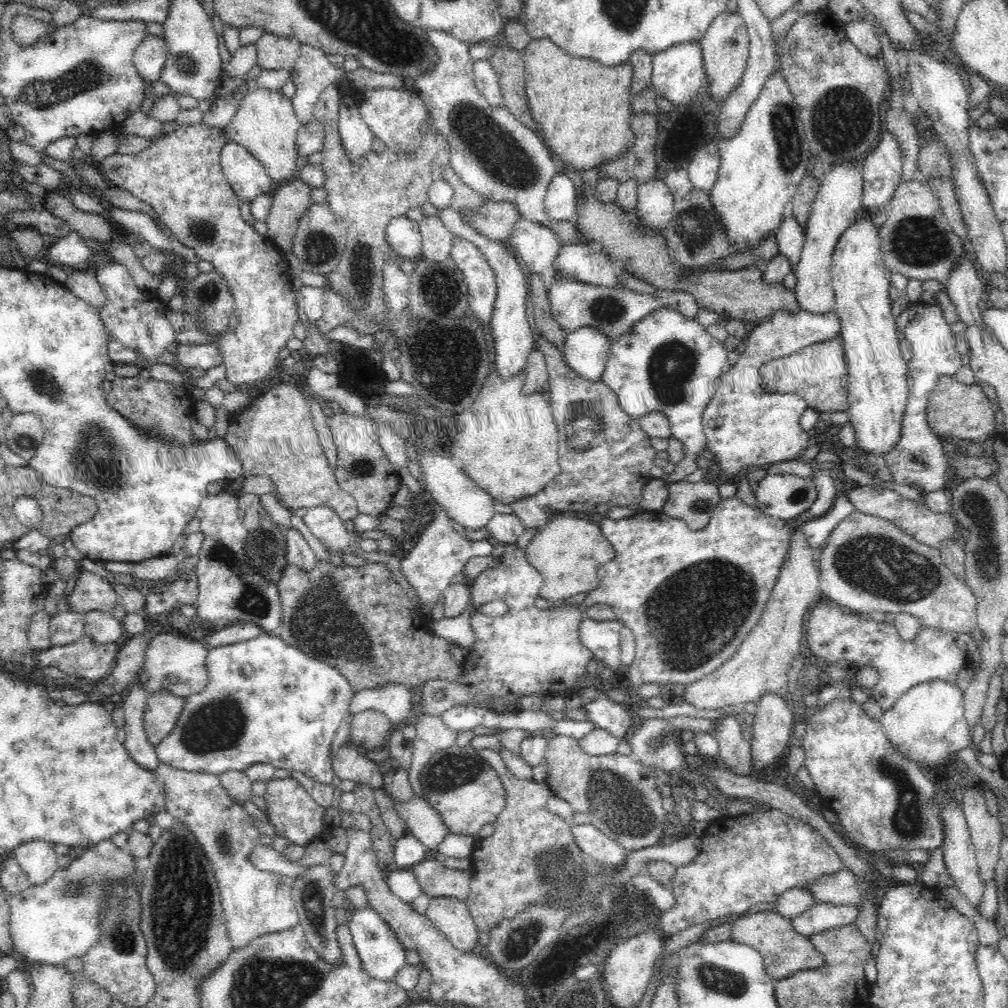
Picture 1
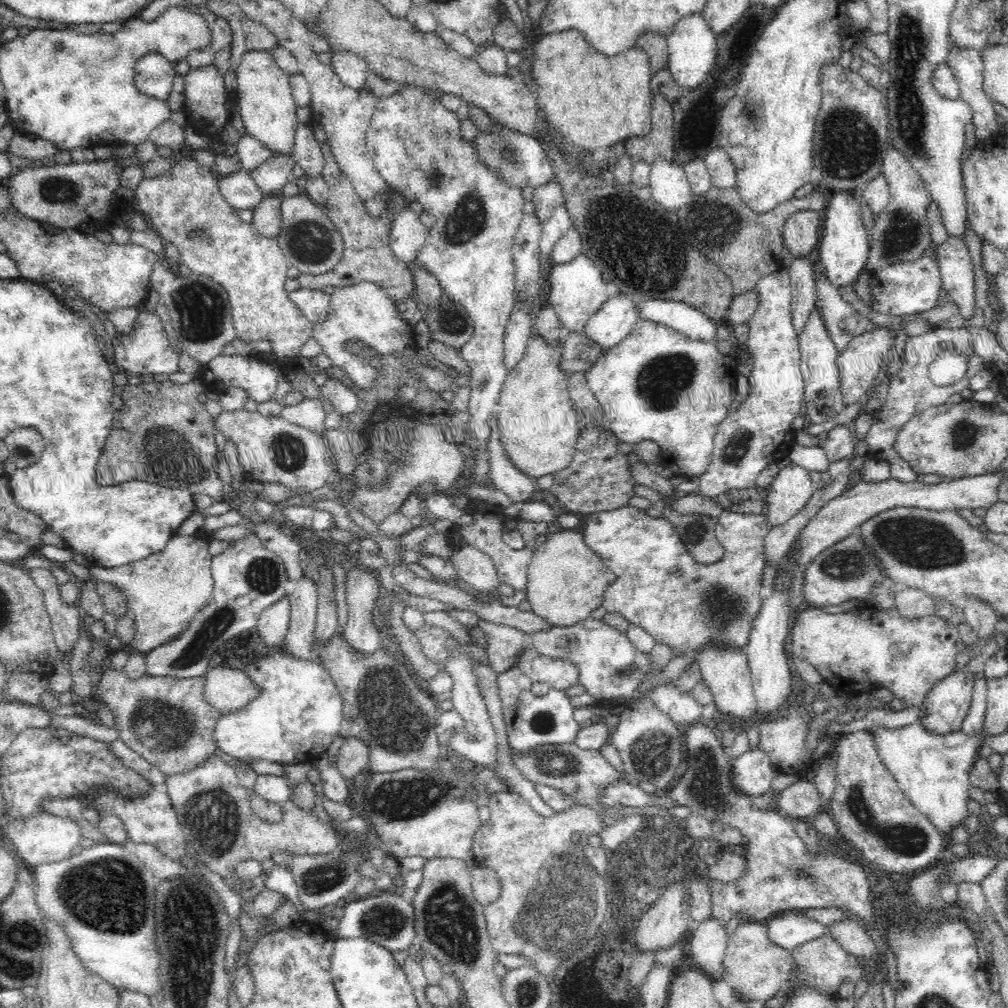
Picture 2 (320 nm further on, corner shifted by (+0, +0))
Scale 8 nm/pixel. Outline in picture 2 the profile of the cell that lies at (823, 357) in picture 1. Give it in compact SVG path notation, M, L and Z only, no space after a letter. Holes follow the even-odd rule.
M908 315L903 319L898 326L898 329L890 331L886 327L876 327L875 329L868 330L860 333L858 336L854 336L850 342L848 342L848 348L844 348L842 352L838 352L836 356L836 365L838 365L838 375L840 375L840 390L842 391L842 401L844 406L861 401L864 398L866 391L872 386L872 381L875 380L876 375L880 373L880 369L890 364L890 358L888 358L888 350L894 346L894 340L897 336L902 334L902 330L914 322L919 320L918 316Z

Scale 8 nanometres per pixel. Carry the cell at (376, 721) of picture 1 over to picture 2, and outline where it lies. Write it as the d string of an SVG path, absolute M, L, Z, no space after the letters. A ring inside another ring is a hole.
M361 738L344 739L338 752L336 752L336 758L333 763L344 780L353 780L356 774L362 773L368 768L368 743Z

